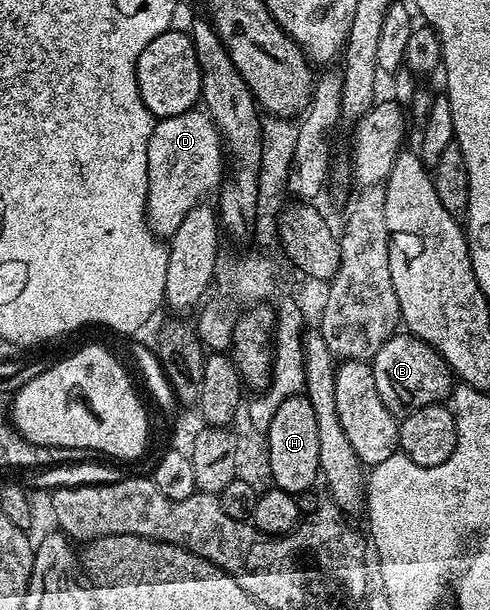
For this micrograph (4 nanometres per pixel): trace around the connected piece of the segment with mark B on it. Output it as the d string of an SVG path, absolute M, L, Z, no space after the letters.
M397 334L391 336L378 354L374 354L370 361L374 383L378 386L378 398L390 410L393 416L403 418L422 406L430 406L447 401L451 397L454 387L454 377L450 366L426 342L422 342L411 334Z

